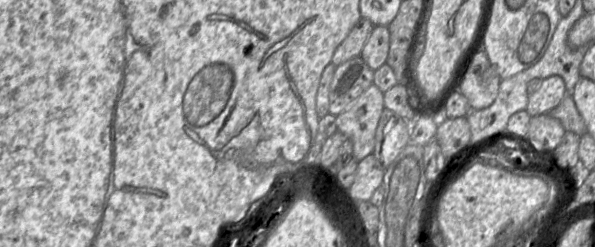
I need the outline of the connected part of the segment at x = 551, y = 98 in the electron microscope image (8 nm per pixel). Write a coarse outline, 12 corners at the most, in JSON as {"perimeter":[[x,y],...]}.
{"perimeter":[[562,77],[542,80],[529,95],[531,117],[548,113],[566,92]]}

